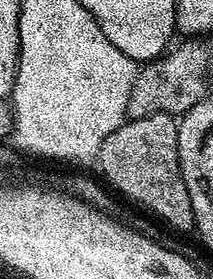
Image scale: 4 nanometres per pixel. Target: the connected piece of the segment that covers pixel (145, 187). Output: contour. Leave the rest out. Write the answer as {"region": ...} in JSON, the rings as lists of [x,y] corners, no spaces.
{"region":[[[159,113],[125,120],[102,143],[99,161],[101,171],[108,176],[107,184],[113,190],[116,188],[130,200],[145,205],[150,212],[157,213],[166,224],[176,229],[192,229],[197,224],[197,210],[180,174],[178,121],[173,114]]]}

